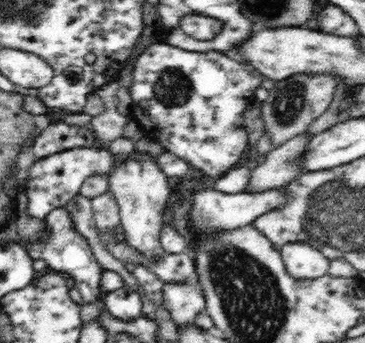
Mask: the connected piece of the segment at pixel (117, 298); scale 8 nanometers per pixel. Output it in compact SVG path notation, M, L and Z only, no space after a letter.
M122 286L107 293L105 308L117 320L134 321L142 314L140 294L128 286Z

